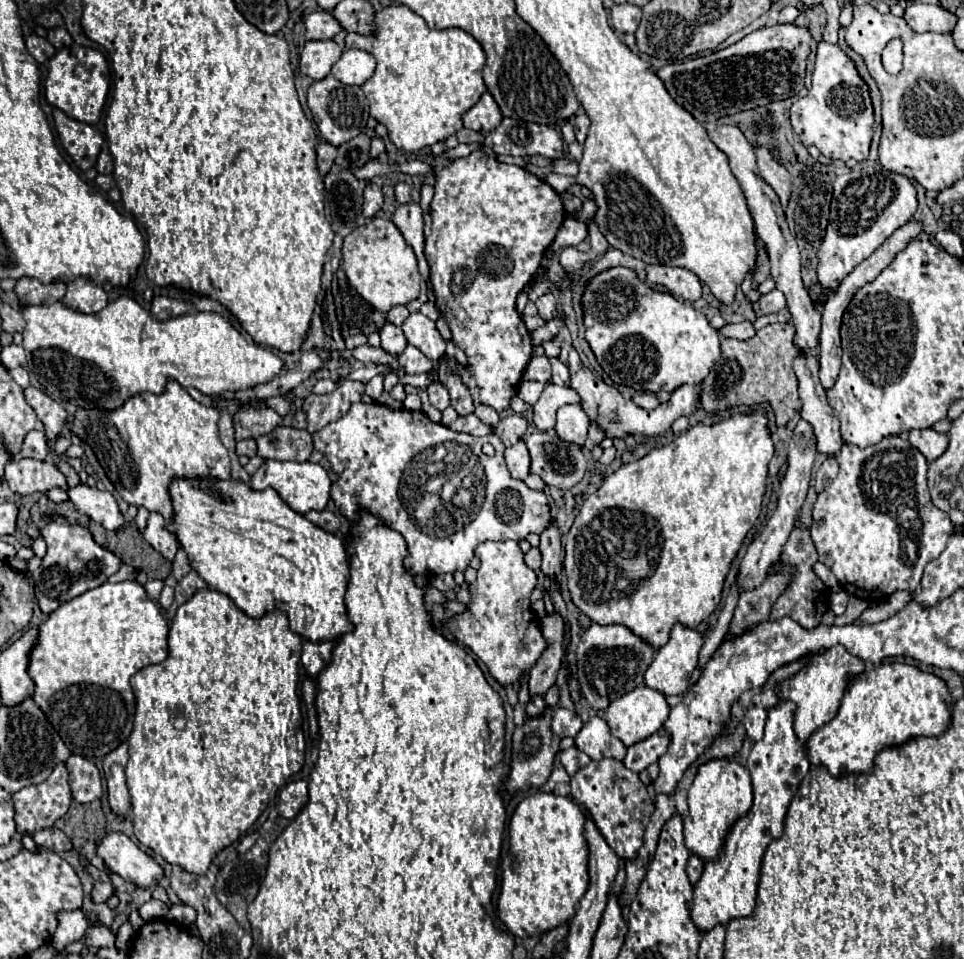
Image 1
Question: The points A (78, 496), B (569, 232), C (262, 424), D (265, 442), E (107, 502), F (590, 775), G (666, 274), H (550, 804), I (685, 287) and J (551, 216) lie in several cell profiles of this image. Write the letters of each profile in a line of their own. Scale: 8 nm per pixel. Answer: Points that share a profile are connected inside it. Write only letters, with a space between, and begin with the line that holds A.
A E
B
C
D
F
G I
H
J

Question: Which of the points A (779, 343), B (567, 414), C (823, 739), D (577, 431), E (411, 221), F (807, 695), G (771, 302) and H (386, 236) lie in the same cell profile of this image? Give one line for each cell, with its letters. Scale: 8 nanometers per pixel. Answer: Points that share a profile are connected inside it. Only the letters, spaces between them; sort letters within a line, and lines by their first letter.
A
B D
C
E
F
G
H

